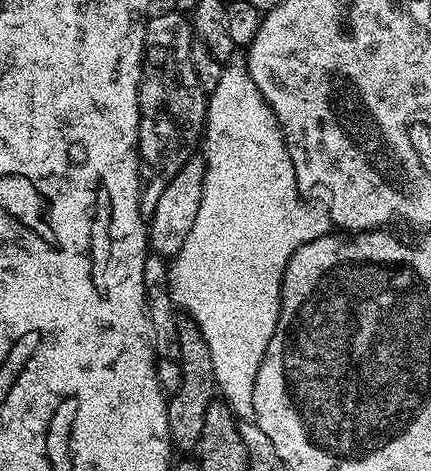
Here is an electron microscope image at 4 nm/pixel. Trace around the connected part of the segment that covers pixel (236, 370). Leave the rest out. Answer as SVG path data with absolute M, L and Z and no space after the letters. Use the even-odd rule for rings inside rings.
M234 57L222 66L225 68L217 84L207 95L203 132L206 177L202 200L189 239L183 242L181 251L169 263L169 295L173 298L174 308L195 320L203 333L207 349L211 349L218 392L222 396L252 397L259 365L279 321L281 279L285 267L304 243L330 234L331 220L325 213L313 215L312 209L301 200L303 192L297 186L295 169L285 148L285 135L277 124L277 115L259 93L248 66L239 59Z

